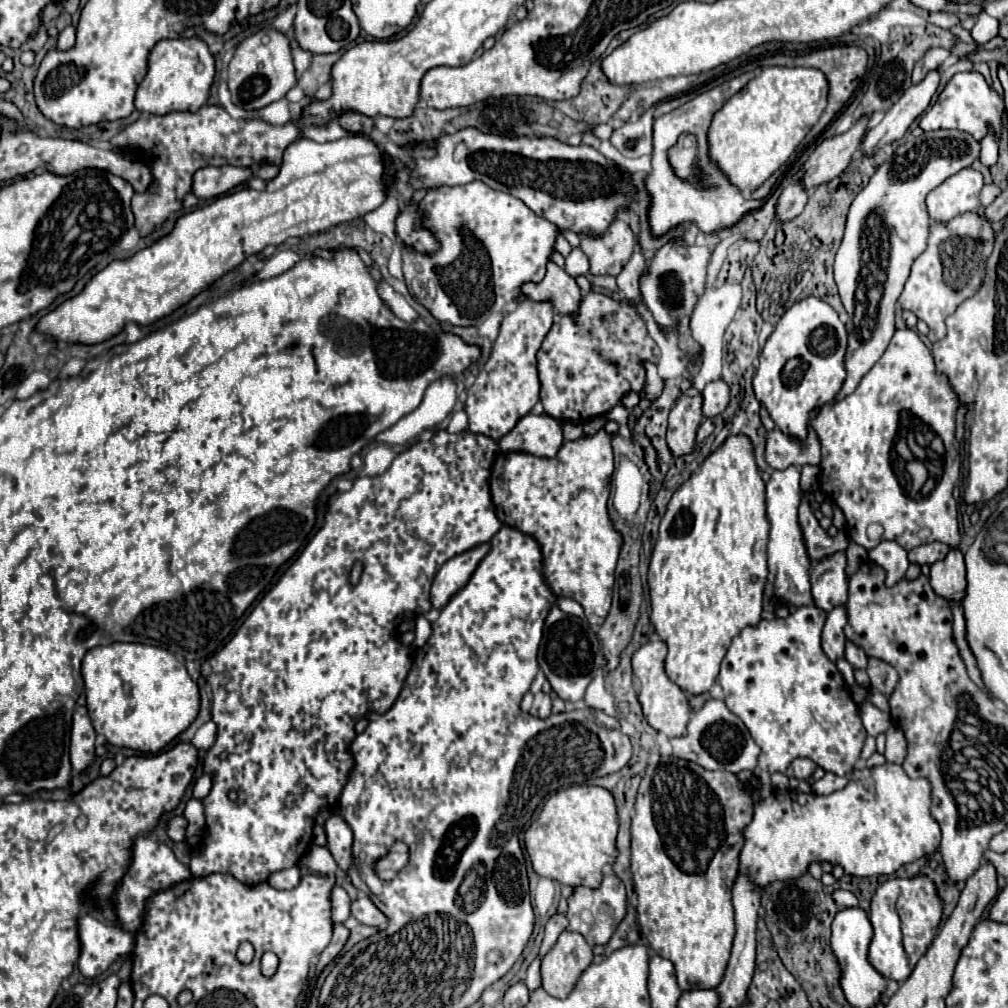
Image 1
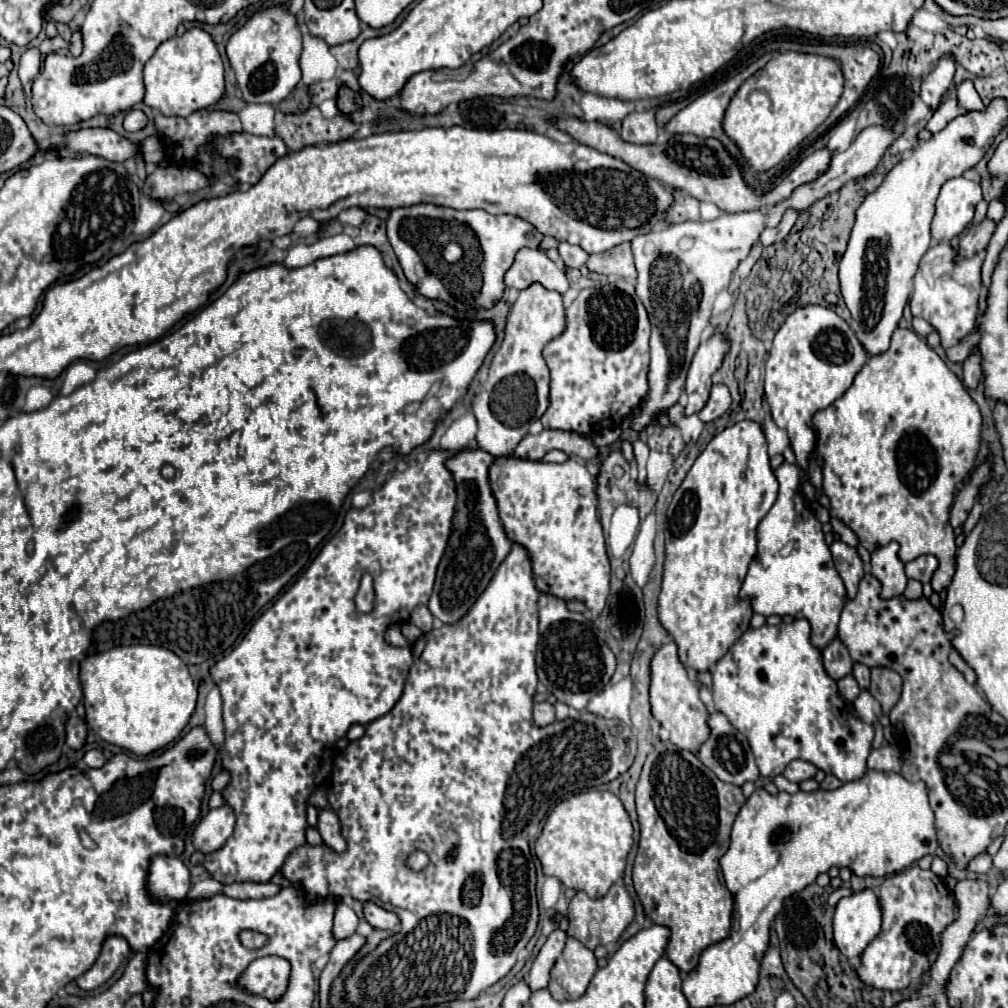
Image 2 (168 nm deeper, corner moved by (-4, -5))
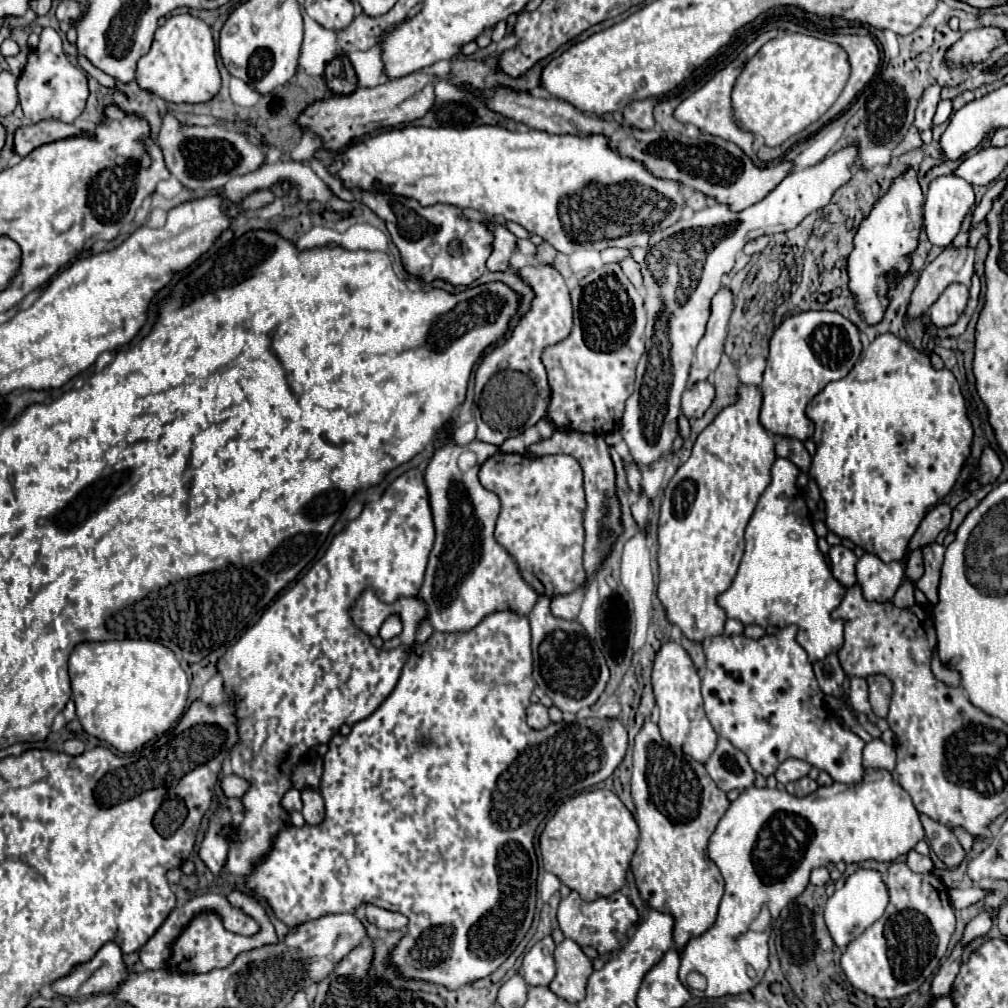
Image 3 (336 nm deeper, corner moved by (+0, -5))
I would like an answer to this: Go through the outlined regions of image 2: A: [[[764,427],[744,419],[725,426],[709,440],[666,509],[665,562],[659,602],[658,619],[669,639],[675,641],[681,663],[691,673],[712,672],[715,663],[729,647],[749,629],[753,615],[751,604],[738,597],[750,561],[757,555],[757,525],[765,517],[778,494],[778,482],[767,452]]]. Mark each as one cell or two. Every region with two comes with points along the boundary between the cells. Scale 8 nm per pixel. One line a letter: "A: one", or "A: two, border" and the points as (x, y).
A: one

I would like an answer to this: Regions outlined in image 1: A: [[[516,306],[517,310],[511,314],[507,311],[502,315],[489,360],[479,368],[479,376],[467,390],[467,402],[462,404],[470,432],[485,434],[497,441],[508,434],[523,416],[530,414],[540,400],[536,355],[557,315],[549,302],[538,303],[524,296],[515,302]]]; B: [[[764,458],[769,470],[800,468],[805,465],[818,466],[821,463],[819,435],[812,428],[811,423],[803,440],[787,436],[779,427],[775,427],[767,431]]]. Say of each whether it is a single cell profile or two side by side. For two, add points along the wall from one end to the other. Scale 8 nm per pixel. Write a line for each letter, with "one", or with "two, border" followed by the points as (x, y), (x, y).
A: one
B: one

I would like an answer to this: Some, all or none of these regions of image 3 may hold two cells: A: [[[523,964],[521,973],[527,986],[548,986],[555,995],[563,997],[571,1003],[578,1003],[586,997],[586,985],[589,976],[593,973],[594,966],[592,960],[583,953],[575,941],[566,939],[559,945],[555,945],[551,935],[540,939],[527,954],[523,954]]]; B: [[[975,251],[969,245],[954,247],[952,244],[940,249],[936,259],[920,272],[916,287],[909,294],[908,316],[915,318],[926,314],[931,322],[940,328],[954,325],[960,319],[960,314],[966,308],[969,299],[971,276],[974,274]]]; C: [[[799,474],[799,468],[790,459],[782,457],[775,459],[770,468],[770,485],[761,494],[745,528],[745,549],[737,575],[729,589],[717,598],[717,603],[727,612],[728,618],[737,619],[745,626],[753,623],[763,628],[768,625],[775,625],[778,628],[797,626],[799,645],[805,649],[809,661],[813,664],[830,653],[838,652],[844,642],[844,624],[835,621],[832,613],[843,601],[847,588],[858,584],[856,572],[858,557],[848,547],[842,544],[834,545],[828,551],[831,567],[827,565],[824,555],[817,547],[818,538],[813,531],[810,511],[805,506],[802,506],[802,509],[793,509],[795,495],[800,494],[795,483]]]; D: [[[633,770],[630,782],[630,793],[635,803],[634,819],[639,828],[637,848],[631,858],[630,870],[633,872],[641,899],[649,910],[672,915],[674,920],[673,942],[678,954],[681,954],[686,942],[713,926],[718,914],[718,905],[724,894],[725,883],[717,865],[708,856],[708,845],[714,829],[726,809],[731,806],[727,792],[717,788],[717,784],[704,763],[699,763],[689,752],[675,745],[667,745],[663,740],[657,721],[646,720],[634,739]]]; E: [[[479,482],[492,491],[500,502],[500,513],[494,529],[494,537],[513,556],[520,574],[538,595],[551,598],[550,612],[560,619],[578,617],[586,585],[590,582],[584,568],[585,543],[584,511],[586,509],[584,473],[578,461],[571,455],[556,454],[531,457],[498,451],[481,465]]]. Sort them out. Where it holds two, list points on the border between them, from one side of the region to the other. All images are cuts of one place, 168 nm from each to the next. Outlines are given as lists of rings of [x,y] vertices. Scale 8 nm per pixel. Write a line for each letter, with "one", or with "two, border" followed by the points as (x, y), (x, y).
A: two, border (556, 946), (553, 952), (555, 973), (548, 985)
B: two, border (968, 288), (962, 283), (951, 283), (930, 305), (927, 314)
C: two, border (830, 567), (831, 573), (846, 588)
D: one
E: two, border (585, 585), (581, 585), (571, 592), (558, 594), (551, 598)

